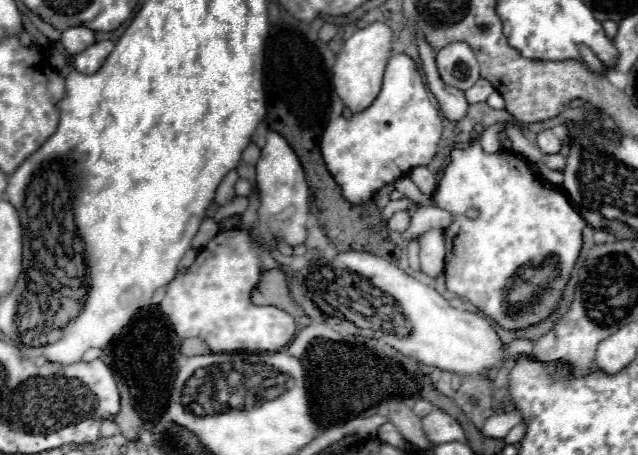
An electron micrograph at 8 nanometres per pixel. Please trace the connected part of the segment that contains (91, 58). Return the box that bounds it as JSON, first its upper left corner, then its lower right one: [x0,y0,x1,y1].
[74,40,114,74]

